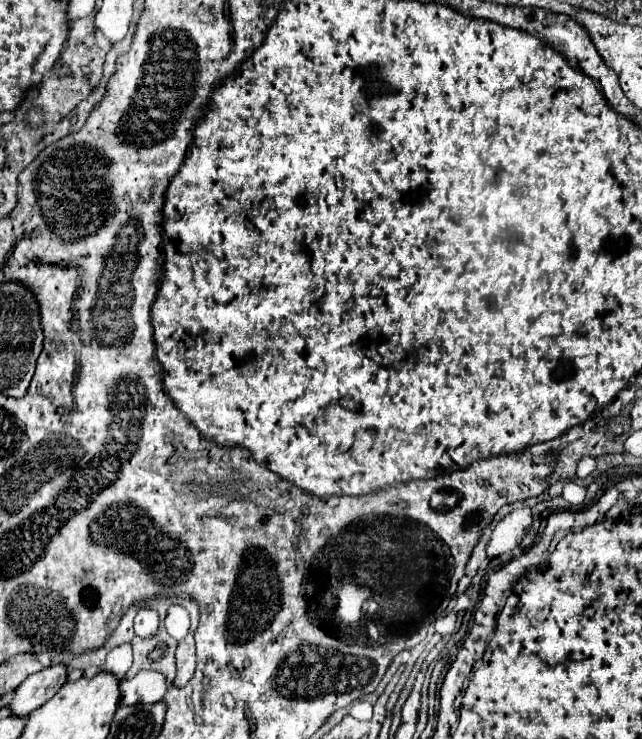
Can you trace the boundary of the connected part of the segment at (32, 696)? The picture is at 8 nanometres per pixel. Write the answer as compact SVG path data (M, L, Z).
M64 664L48 666L32 676L28 676L18 688L10 702L10 710L16 716L28 716L32 710L48 702L68 680L68 672Z

